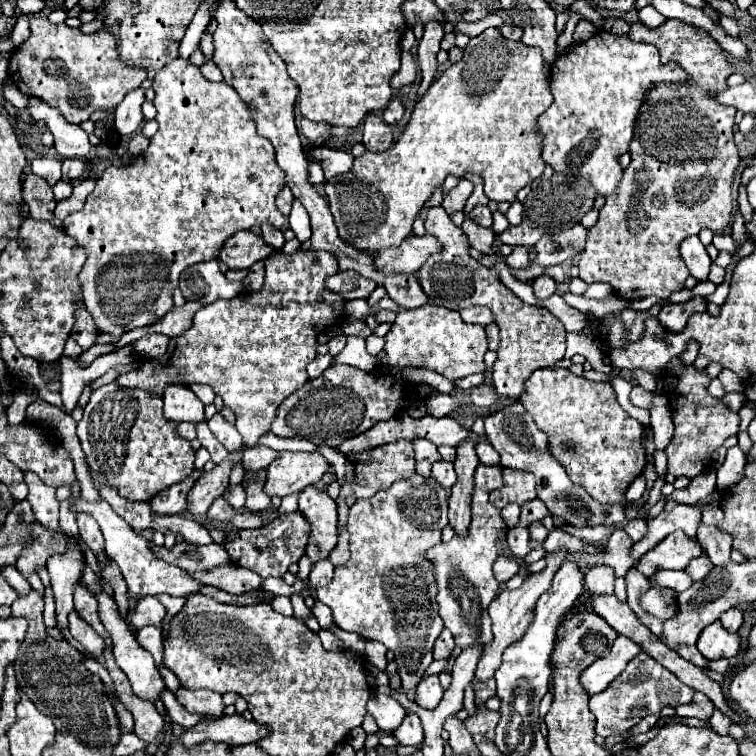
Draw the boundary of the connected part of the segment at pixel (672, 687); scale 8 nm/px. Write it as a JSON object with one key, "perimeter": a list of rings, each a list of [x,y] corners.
{"perimeter":[[[640,653],[640,657],[634,657],[626,665],[624,673],[620,673],[620,677],[616,677],[616,681],[608,685],[608,689],[604,689],[598,695],[592,695],[588,705],[590,711],[596,715],[596,733],[602,737],[612,737],[632,729],[646,715],[660,713],[662,707],[678,707],[690,703],[694,693],[696,691],[692,687],[684,685],[674,673],[664,669],[658,661],[654,661],[646,653]]]}

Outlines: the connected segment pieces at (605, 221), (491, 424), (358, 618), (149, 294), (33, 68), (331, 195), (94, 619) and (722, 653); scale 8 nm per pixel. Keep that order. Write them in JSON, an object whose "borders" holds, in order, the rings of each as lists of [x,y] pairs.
{"borders":[[[[668,19],[664,25],[656,27],[656,29],[648,29],[646,25],[642,23],[632,23],[630,27],[630,33],[628,33],[634,41],[644,41],[644,43],[652,43],[658,47],[660,51],[660,57],[662,57],[662,63],[666,61],[676,61],[680,63],[686,71],[688,71],[688,77],[690,77],[690,83],[688,85],[676,85],[676,83],[660,83],[656,85],[650,93],[648,93],[648,99],[644,103],[644,107],[640,109],[640,115],[638,115],[638,123],[636,123],[636,129],[634,129],[634,139],[630,143],[630,165],[624,169],[624,177],[618,185],[618,191],[606,199],[604,207],[600,209],[600,217],[598,217],[598,223],[588,229],[588,241],[586,241],[586,249],[580,253],[580,261],[578,261],[578,267],[580,267],[580,279],[584,279],[586,283],[594,283],[594,281],[604,281],[604,283],[610,283],[614,287],[614,291],[624,297],[624,299],[642,299],[642,297],[650,297],[650,295],[656,295],[656,297],[662,297],[662,299],[668,299],[670,293],[674,291],[680,291],[684,287],[684,281],[688,279],[688,269],[680,257],[680,243],[690,237],[690,235],[698,235],[700,229],[714,229],[714,231],[724,231],[730,223],[730,207],[732,207],[732,181],[734,181],[734,173],[736,173],[736,163],[740,163],[740,157],[738,157],[738,147],[734,145],[734,137],[732,137],[732,129],[734,129],[734,113],[736,109],[734,107],[724,107],[720,103],[716,103],[714,99],[708,99],[708,91],[722,91],[726,89],[726,77],[730,73],[734,73],[734,65],[730,63],[730,57],[728,53],[702,29],[698,27],[692,27],[688,23],[680,23],[676,19]]],[[[516,401],[512,405],[506,405],[506,407],[490,413],[490,415],[486,415],[484,425],[486,425],[486,433],[488,433],[490,443],[494,445],[494,449],[502,457],[500,465],[534,473],[538,499],[542,499],[546,503],[546,507],[550,509],[552,515],[562,515],[574,527],[586,527],[586,525],[594,527],[594,525],[622,523],[626,533],[632,537],[632,541],[644,539],[644,533],[648,533],[648,527],[646,527],[644,519],[632,519],[632,521],[626,519],[622,503],[602,505],[602,503],[594,501],[592,497],[588,497],[588,493],[584,489],[580,489],[578,485],[574,485],[568,479],[564,467],[558,461],[554,461],[554,457],[548,453],[548,437],[536,427],[536,423],[524,411],[520,401]]],[[[412,475],[410,479],[396,481],[388,489],[376,493],[370,499],[358,499],[350,507],[348,533],[350,533],[350,559],[346,565],[334,569],[334,577],[326,587],[318,589],[318,599],[332,609],[334,621],[344,631],[358,633],[362,639],[384,643],[396,653],[402,687],[410,699],[414,699],[420,673],[432,663],[432,645],[444,629],[436,605],[436,579],[432,565],[424,557],[432,545],[442,541],[442,529],[448,525],[448,497],[442,485],[432,477]]],[[[174,59],[172,63],[168,63],[156,77],[154,77],[154,85],[152,85],[156,97],[154,97],[154,105],[158,109],[156,113],[156,121],[160,125],[160,129],[156,131],[156,135],[150,139],[150,147],[146,149],[146,153],[138,155],[136,159],[130,161],[130,165],[126,167],[108,167],[98,179],[96,179],[96,187],[94,191],[88,195],[84,207],[76,213],[70,213],[64,219],[64,229],[70,237],[74,237],[78,241],[80,247],[84,247],[86,251],[86,263],[80,271],[80,283],[84,287],[84,305],[86,309],[92,313],[98,331],[110,333],[120,337],[122,333],[136,329],[136,327],[144,327],[144,325],[152,325],[156,321],[160,321],[166,311],[170,311],[174,307],[172,303],[172,293],[178,287],[178,277],[180,273],[194,263],[200,261],[210,261],[218,257],[220,247],[224,245],[224,241],[234,235],[236,231],[248,231],[252,227],[262,227],[264,223],[270,223],[272,227],[280,229],[286,223],[286,217],[280,215],[280,211],[274,205],[274,197],[280,193],[280,189],[286,185],[284,183],[284,171],[276,165],[274,159],[274,147],[270,141],[266,141],[264,137],[258,137],[256,133],[256,123],[250,115],[248,105],[238,97],[238,93],[228,87],[226,83],[216,83],[216,81],[208,81],[202,77],[200,69],[196,65],[192,65],[190,61],[184,59]]],[[[32,17],[30,19],[30,39],[14,49],[8,65],[8,77],[12,83],[28,97],[44,99],[48,105],[56,107],[66,121],[70,123],[82,123],[90,117],[92,111],[100,109],[114,109],[125,95],[138,89],[140,83],[146,79],[146,71],[140,67],[128,67],[118,59],[116,53],[116,41],[106,31],[96,31],[90,35],[84,35],[80,29],[72,29],[66,23],[52,25],[46,17]]],[[[496,27],[472,37],[464,49],[464,57],[434,79],[426,95],[416,103],[412,117],[394,147],[384,153],[366,151],[362,157],[354,159],[348,173],[324,183],[340,239],[354,249],[372,255],[380,253],[380,249],[400,245],[400,241],[412,233],[412,223],[422,205],[448,175],[464,177],[466,173],[476,173],[484,179],[484,193],[490,201],[512,203],[516,193],[540,179],[546,167],[540,157],[540,141],[534,129],[536,117],[552,105],[550,83],[544,67],[546,61],[542,49],[526,47],[522,41],[508,41]]],[[[76,583],[74,585],[74,609],[80,613],[80,617],[100,635],[100,637],[108,637],[108,631],[104,629],[100,617],[98,617],[98,609],[96,609],[96,599],[90,595],[90,591],[82,585]]],[[[716,621],[708,625],[696,643],[698,651],[706,659],[722,659],[722,657],[734,657],[740,649],[740,637],[736,633],[728,633],[722,629],[722,623]]]]}

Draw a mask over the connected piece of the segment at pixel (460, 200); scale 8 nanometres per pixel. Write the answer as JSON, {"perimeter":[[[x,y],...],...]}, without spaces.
{"perimeter":[[[460,179],[460,183],[458,183],[450,193],[444,195],[444,203],[442,203],[444,211],[446,211],[448,215],[452,215],[452,213],[456,213],[456,211],[462,211],[466,199],[468,199],[470,193],[472,193],[472,189],[474,189],[472,181]]]}

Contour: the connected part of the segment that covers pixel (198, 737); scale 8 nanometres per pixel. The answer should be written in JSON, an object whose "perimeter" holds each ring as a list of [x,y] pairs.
{"perimeter":[[[222,715],[216,721],[202,719],[194,727],[184,729],[180,743],[198,745],[204,741],[222,741],[226,745],[246,745],[260,741],[266,733],[266,727],[244,719],[242,715]]]}

